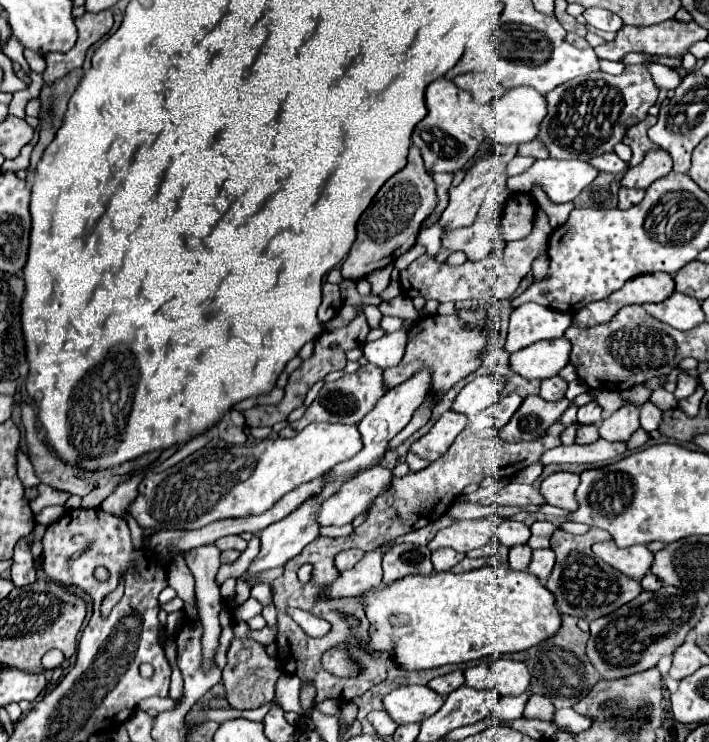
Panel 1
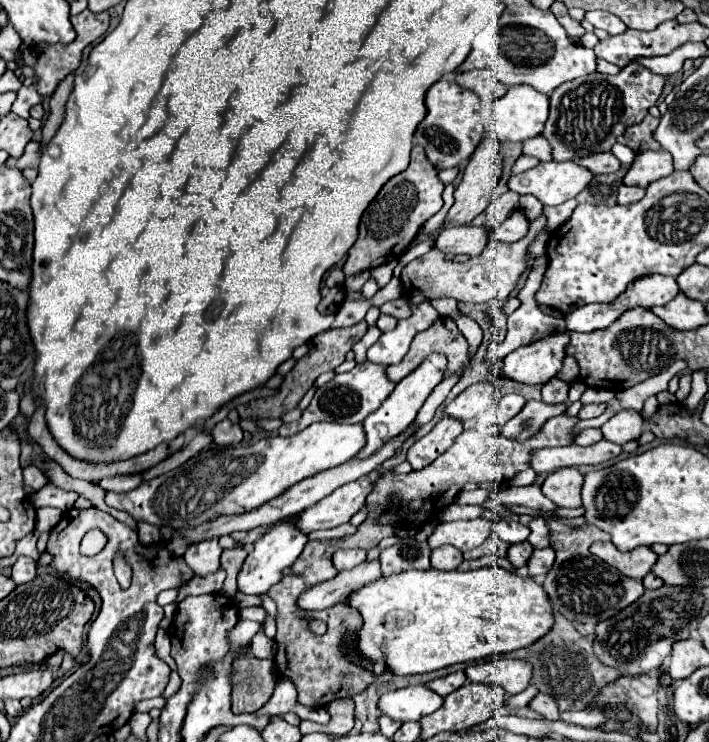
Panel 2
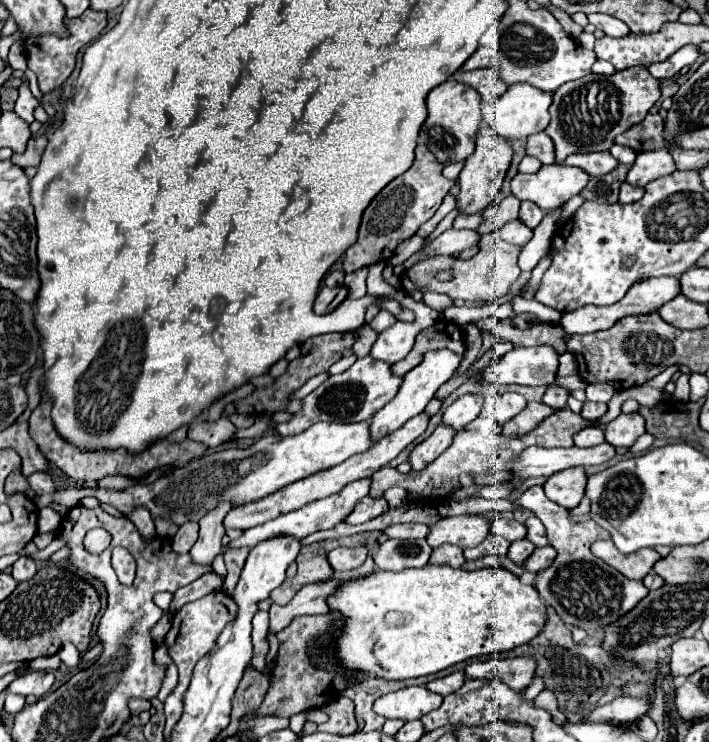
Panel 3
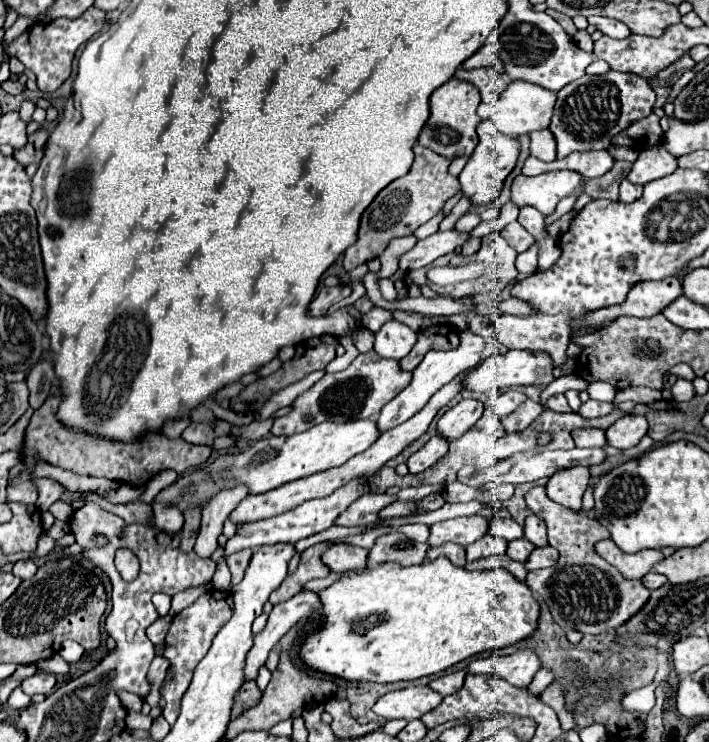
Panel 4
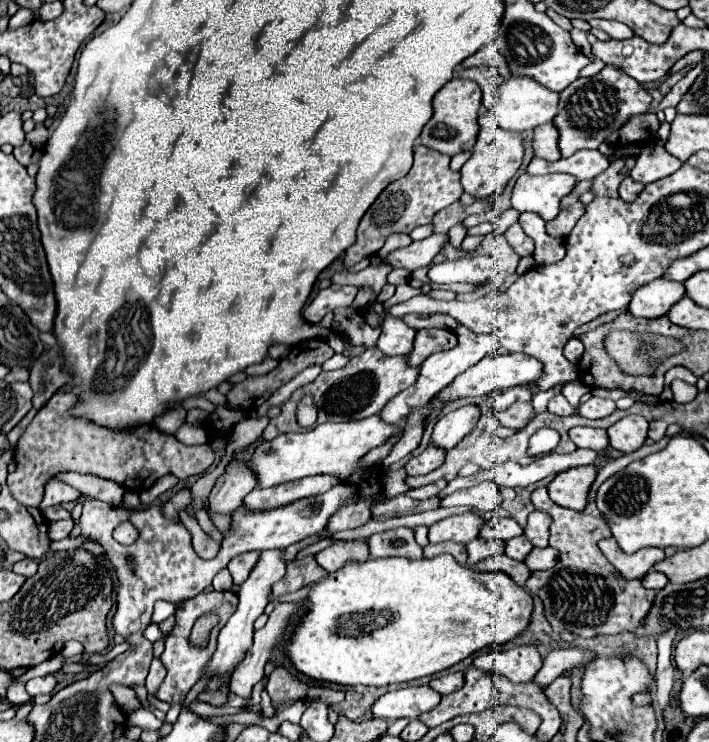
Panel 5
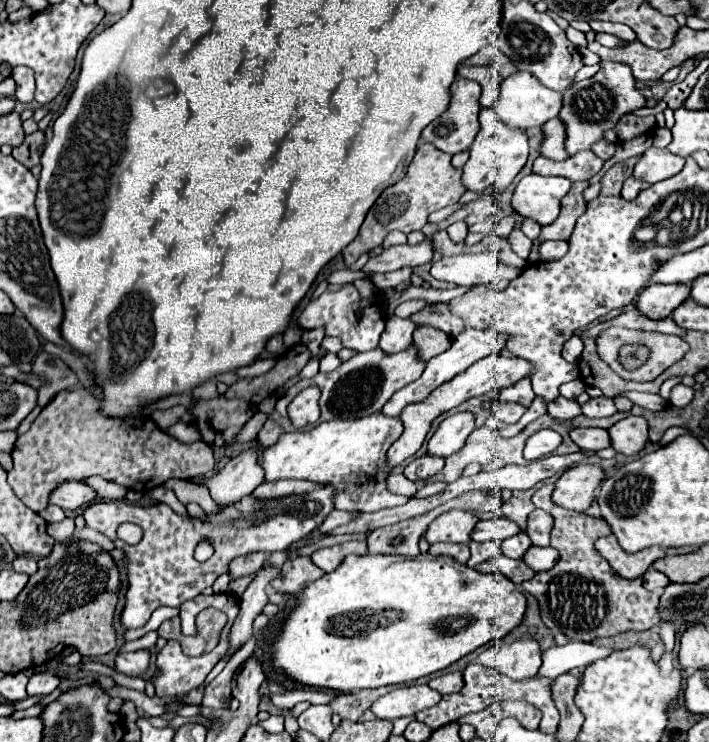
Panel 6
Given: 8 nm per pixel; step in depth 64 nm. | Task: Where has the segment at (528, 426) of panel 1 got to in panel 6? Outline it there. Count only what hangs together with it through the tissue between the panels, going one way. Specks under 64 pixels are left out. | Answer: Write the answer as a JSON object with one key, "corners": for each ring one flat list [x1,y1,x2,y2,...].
{"corners":[[494,402,492,406,494,416,498,416,502,422,506,424,516,424,520,420,520,416,526,412,526,406,520,404,502,404,502,402]]}

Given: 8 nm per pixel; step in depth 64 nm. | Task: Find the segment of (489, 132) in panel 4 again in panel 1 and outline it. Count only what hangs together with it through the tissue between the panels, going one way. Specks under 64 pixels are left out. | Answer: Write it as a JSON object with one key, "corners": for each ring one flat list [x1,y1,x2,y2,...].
{"corners":[[492,156,478,160,464,176,464,180,450,188,450,202,442,212,438,224,444,232,452,232,462,226,470,226,476,218,480,202,486,196,486,190,494,182]]}

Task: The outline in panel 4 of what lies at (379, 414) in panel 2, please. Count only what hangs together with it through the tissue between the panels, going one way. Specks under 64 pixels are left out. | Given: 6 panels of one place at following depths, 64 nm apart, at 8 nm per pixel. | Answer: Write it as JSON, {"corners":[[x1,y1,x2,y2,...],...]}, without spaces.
{"corners":[[464,330,464,332,460,332,460,346,456,348,456,350,446,350,446,352,436,352,436,350,432,350,432,352,428,352,426,356,424,356,424,360,420,362,420,366,416,366,414,370,412,370,412,380,410,380,410,384,394,398,394,400,390,400,384,408,382,408,382,412,380,412,380,416,378,416,378,428,380,428,380,432,386,432,386,430,392,430,392,428,396,428,398,424,402,424,402,422,406,422,408,418,412,418,416,412,420,412,426,404,428,404,428,400,444,386,444,384,448,384,456,374,460,374,462,370,466,370,466,368,470,368,470,366,474,366,474,364,478,364,480,362,480,352,484,350,484,346,486,346,486,340,482,338,482,336,476,336,476,334,472,334,470,330]]}

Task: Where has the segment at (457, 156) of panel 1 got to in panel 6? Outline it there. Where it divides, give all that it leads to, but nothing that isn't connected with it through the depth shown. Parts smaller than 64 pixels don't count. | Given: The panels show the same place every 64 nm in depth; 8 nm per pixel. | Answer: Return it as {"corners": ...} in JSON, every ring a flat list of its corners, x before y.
{"corners":[[456,78,454,84,450,86,450,104,446,108,444,114,440,114,436,120,432,120,424,130,422,130,422,140,434,144,438,150,446,152,446,154,456,154,456,152,464,152,470,148,470,144,474,142,476,134,478,134,478,112,480,112,480,86,472,80,466,78]]}

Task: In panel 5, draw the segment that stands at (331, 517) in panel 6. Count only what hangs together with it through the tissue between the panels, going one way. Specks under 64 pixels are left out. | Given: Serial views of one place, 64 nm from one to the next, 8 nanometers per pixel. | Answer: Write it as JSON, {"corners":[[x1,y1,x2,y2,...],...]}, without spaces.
{"corners":[[368,498,368,500,360,500,360,502,354,502,354,504,348,504,348,506,342,506,336,516,330,518,328,522,328,532,338,532,338,530,348,530,348,528,358,528,366,522,372,520,372,504,380,502,384,498]]}

